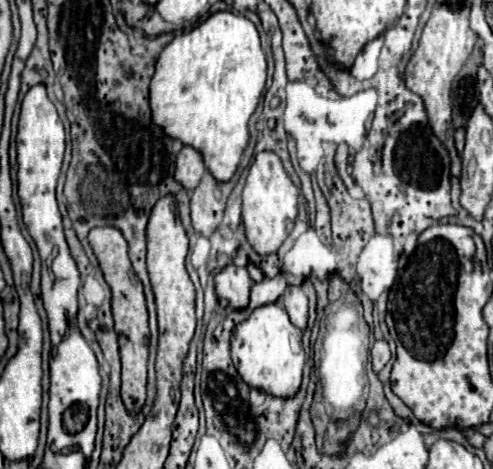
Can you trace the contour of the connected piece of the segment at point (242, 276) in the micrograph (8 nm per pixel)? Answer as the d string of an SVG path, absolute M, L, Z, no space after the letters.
M233 263L214 277L216 294L224 297L234 309L242 309L248 305L252 283L247 268L237 267Z

